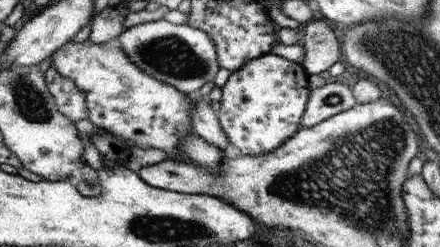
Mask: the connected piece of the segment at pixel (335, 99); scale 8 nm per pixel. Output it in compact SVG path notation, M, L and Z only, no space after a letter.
M329 80L311 91L300 128L310 127L357 105L353 91L337 80Z

